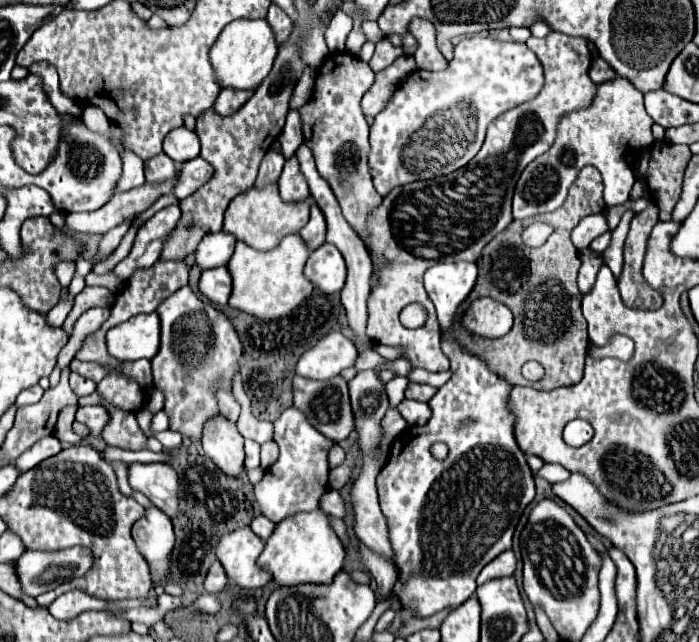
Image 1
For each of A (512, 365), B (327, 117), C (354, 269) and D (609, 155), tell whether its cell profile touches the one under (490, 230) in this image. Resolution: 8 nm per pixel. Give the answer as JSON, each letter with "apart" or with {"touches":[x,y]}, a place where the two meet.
{"A":{"touches":[491,240]},"B":{"touches":[367,220]},"C":{"touches":[367,319]},"D":{"touches":[549,148]}}

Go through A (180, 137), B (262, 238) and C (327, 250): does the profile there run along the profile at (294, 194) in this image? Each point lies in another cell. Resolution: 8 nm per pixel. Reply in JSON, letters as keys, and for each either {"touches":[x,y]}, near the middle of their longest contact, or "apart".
{"A":"apart","B":{"touches":[288,200]},"C":"apart"}

